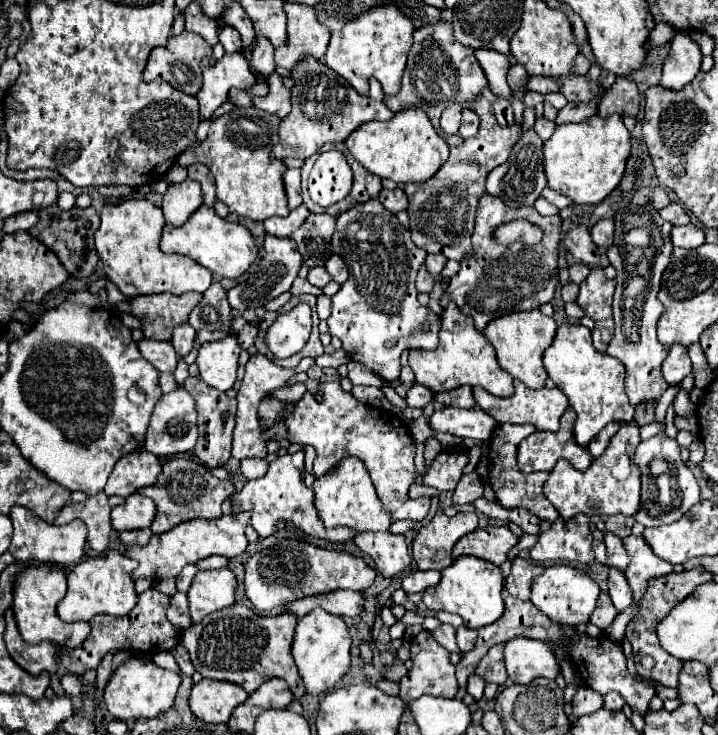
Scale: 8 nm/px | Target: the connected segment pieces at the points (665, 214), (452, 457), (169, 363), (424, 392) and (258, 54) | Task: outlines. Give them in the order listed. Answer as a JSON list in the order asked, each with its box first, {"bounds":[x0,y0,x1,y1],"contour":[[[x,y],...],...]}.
[{"bounds":[659,202,691,226],"contour":[[[671,202],[671,204],[665,206],[665,208],[661,208],[659,214],[661,214],[663,220],[671,222],[673,226],[681,226],[681,224],[689,224],[689,222],[691,222],[691,220],[689,220],[689,214],[685,212],[685,208],[683,208],[681,204],[675,204],[675,202]]]},{"bounds":[423,452,469,492],"contour":[[[441,452],[423,476],[423,484],[437,488],[439,492],[453,490],[461,478],[467,460],[469,458],[465,452]]]},{"bounds":[139,340,177,372],"contour":[[[141,340],[139,342],[141,356],[153,364],[159,372],[175,372],[177,368],[177,354],[171,346],[171,342],[157,342],[157,340]]]},{"bounds":[405,384,433,408],"contour":[[[413,384],[413,386],[409,388],[409,392],[407,392],[405,402],[407,402],[409,406],[425,408],[425,406],[429,404],[429,400],[431,400],[431,398],[433,398],[433,394],[431,394],[425,386],[417,386],[417,384]]]},{"bounds":[249,38,275,81],"contour":[[[261,38],[261,42],[257,42],[257,48],[253,50],[249,63],[251,70],[260,81],[269,78],[273,74],[273,70],[275,70],[273,46],[269,46],[269,42],[265,42],[265,38]]]}]

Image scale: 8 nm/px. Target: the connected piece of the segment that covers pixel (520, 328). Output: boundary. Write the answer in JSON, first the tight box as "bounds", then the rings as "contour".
{"bounds":[483,310,557,388],"contour":[[[529,310],[529,312],[513,312],[507,316],[495,318],[493,322],[487,324],[483,334],[493,344],[497,362],[505,372],[509,372],[515,380],[521,380],[529,388],[543,388],[547,372],[543,368],[541,354],[553,342],[555,330],[557,326],[551,316],[545,316],[539,310]]]}

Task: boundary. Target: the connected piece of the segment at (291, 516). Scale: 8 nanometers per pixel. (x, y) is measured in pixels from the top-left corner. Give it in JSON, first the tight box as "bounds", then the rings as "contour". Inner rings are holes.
{"bounds":[231,452,357,542],"contour":[[[295,452],[295,454],[285,454],[285,456],[277,456],[271,464],[265,476],[257,478],[257,480],[247,480],[245,486],[241,488],[241,492],[231,496],[231,502],[239,508],[239,510],[247,510],[251,512],[251,526],[257,530],[257,534],[261,538],[267,538],[271,534],[277,532],[277,522],[279,520],[287,520],[293,522],[299,530],[303,530],[307,536],[311,538],[319,538],[327,542],[345,542],[351,540],[357,532],[353,530],[327,530],[321,526],[319,518],[317,518],[317,510],[313,506],[313,490],[305,486],[303,482],[303,452]]]}

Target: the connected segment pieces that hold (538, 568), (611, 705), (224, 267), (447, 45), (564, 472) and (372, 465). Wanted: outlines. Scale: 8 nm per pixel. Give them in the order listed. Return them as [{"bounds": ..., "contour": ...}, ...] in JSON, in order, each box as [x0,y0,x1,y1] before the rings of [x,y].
[{"bounds":[505,558,545,600],"contour":[[[515,558],[513,566],[511,566],[511,574],[505,580],[507,594],[521,598],[521,600],[529,600],[533,580],[539,574],[543,574],[543,570],[545,570],[545,566],[541,566],[541,564],[535,564],[525,558]]]},{"bounds":[603,692,625,710],"contour":[[[609,692],[609,694],[605,694],[603,698],[605,698],[603,708],[607,708],[607,710],[621,710],[621,708],[625,706],[623,696],[621,696],[621,694],[617,694],[617,692]]]},{"bounds":[161,206,259,278],"contour":[[[199,206],[189,216],[189,220],[179,228],[165,226],[163,238],[161,238],[161,250],[189,256],[197,264],[209,268],[213,274],[219,274],[225,278],[237,278],[237,276],[245,274],[249,270],[249,266],[257,260],[257,254],[259,254],[255,240],[247,226],[243,226],[239,222],[223,220],[215,214],[213,208],[207,208],[207,206]]]},{"bounds":[385,10,487,146],"contour":[[[443,10],[437,24],[423,26],[413,32],[413,46],[409,50],[407,68],[403,72],[403,86],[401,86],[399,94],[385,96],[385,104],[391,112],[401,112],[407,108],[425,110],[425,114],[431,118],[437,134],[441,134],[441,138],[445,138],[449,146],[457,146],[457,144],[461,144],[461,138],[443,134],[443,130],[439,128],[439,116],[445,108],[449,108],[453,104],[461,104],[463,110],[465,108],[473,110],[473,104],[481,96],[481,90],[487,88],[487,76],[475,58],[475,50],[469,46],[461,46],[453,38],[451,18],[453,18],[453,12]]]},{"bounds":[543,424,641,520],"contour":[[[621,424],[619,432],[609,440],[605,452],[593,460],[585,472],[573,470],[567,460],[559,460],[549,472],[549,478],[543,486],[543,494],[557,508],[563,520],[569,520],[577,514],[587,516],[633,516],[639,510],[639,492],[641,480],[637,464],[633,462],[633,450],[639,446],[639,428],[635,424]]]},{"bounds":[261,382,431,520],"contour":[[[323,382],[321,390],[323,402],[317,402],[313,394],[307,392],[289,414],[281,414],[281,400],[265,398],[265,402],[261,402],[261,422],[265,422],[265,426],[273,426],[275,422],[285,420],[289,442],[313,446],[317,452],[313,474],[317,478],[329,472],[347,454],[357,456],[367,466],[377,494],[385,510],[393,514],[393,520],[423,520],[429,512],[431,498],[409,498],[409,488],[415,482],[417,448],[411,440],[407,424],[389,410],[359,402],[351,392],[345,392],[339,382]]]}]

